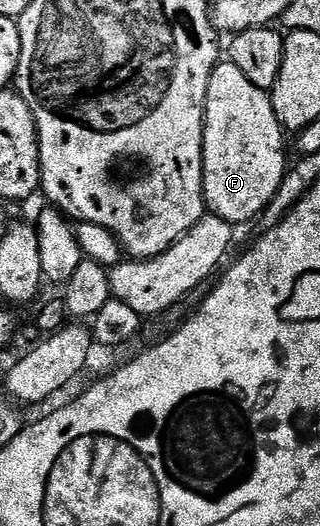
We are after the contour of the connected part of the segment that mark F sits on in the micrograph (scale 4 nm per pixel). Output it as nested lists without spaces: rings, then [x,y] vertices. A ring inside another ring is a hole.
[[[219,61],[208,80],[206,127],[202,141],[202,179],[209,213],[231,224],[250,222],[253,218],[255,221],[261,215],[276,196],[288,169],[286,142],[282,137],[284,131],[272,108],[270,94],[256,88],[256,84],[252,84],[252,80],[248,80],[234,62]]]

